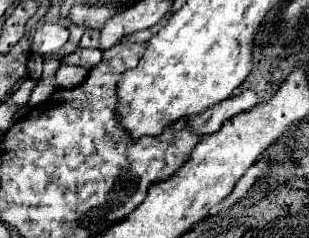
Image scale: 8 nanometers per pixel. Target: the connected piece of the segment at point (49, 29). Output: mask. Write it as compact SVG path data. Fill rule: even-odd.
M44 24L36 30L32 38L32 52L38 54L56 54L68 42L68 28L60 24Z

